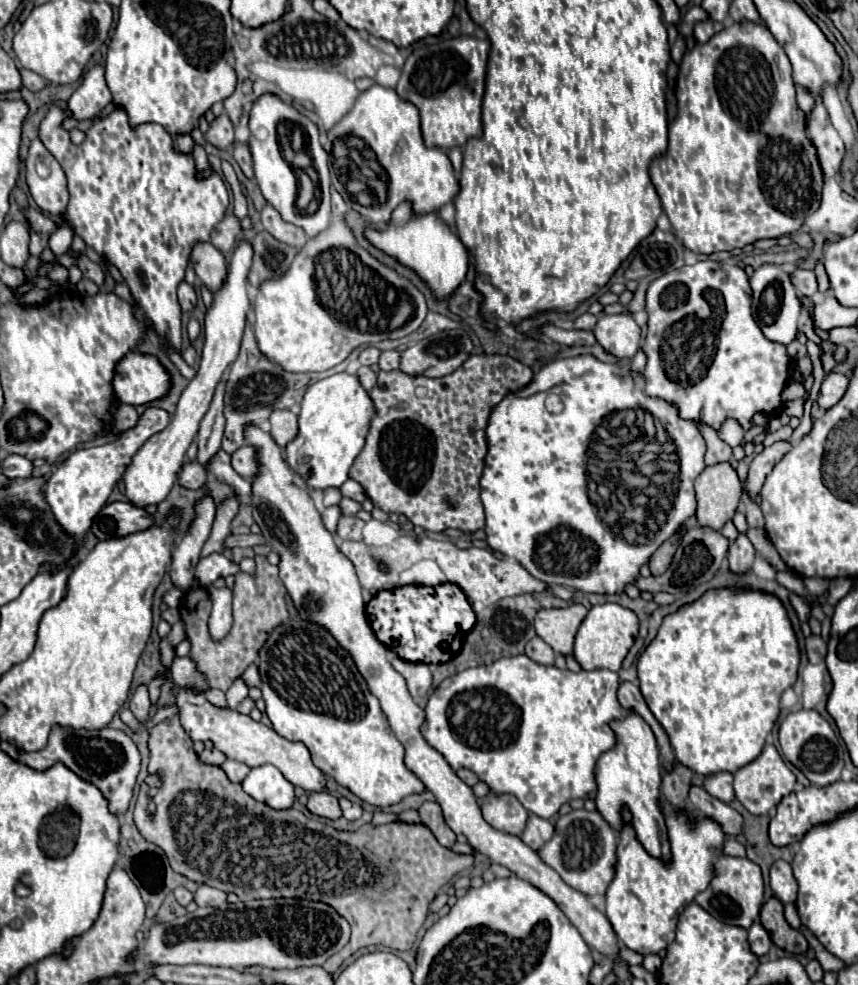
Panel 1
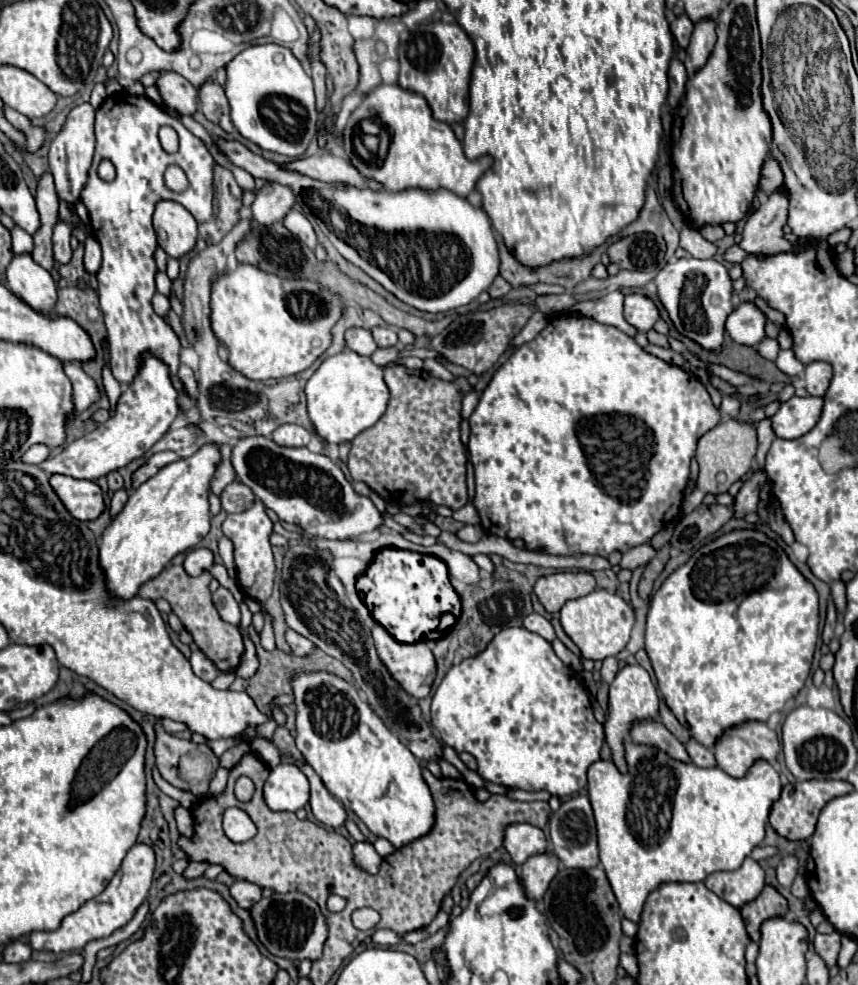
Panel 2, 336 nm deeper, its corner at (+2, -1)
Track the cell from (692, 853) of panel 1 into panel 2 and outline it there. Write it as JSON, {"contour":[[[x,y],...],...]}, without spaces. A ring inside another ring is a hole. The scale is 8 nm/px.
{"contour":[[[626,739],[628,773],[620,773],[612,761],[596,761],[588,769],[588,797],[594,809],[600,845],[600,863],[608,875],[612,891],[618,899],[620,911],[626,919],[640,923],[644,903],[652,891],[662,883],[698,883],[716,871],[734,871],[742,865],[744,857],[762,843],[764,827],[774,801],[780,797],[780,777],[776,769],[758,761],[742,779],[734,779],[722,769],[698,769],[694,763],[682,765],[670,761],[666,753],[634,745]]]}

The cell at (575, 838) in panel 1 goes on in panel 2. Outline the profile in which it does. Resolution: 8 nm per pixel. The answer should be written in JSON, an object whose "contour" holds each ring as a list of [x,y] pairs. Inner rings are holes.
{"contour":[[[576,795],[576,797],[564,801],[556,813],[552,813],[552,817],[550,817],[550,841],[552,841],[554,855],[568,869],[592,869],[600,863],[594,813],[592,813],[592,805],[590,805],[588,797]]]}

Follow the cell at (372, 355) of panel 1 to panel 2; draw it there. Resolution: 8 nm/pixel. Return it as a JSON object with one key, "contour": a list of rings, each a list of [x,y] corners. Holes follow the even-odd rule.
{"contour":[[[348,329],[346,331],[346,345],[348,349],[356,351],[358,355],[370,357],[376,351],[376,343],[372,339],[372,333],[366,329]]]}

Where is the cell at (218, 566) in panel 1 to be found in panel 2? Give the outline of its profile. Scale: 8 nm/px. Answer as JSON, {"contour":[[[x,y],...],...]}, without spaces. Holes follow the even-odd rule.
{"contour":[[[192,549],[188,555],[186,555],[186,561],[184,561],[184,569],[188,575],[192,577],[198,577],[202,571],[210,571],[214,565],[214,555],[210,549]]]}

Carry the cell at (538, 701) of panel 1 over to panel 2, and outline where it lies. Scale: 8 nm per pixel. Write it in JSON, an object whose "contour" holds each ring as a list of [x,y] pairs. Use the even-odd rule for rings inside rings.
{"contour":[[[510,627],[504,629],[502,633],[498,633],[498,637],[494,637],[494,641],[486,647],[484,653],[480,653],[474,659],[464,659],[462,663],[454,665],[446,677],[442,679],[440,687],[436,689],[434,697],[432,697],[432,727],[436,731],[436,735],[440,737],[440,741],[446,747],[452,747],[456,753],[470,753],[476,757],[478,761],[478,775],[486,781],[492,781],[496,785],[504,785],[510,789],[524,789],[524,791],[548,791],[554,797],[568,797],[578,793],[584,787],[584,775],[588,771],[588,767],[592,763],[596,763],[600,759],[600,749],[604,745],[604,725],[596,721],[594,713],[592,713],[592,703],[590,703],[590,695],[584,689],[584,685],[580,683],[580,693],[578,693],[578,683],[572,675],[572,671],[556,657],[556,653],[552,651],[552,645],[538,637],[536,633],[530,633],[522,627]]]}

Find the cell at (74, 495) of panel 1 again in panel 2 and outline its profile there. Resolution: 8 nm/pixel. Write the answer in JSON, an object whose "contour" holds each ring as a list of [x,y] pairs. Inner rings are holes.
{"contour":[[[144,355],[138,377],[120,395],[114,415],[106,423],[100,423],[92,433],[72,441],[58,455],[46,459],[40,467],[46,473],[62,473],[88,481],[96,481],[112,471],[126,467],[130,461],[142,457],[156,441],[164,437],[170,423],[178,417],[176,397],[178,393],[172,387],[168,367],[152,355]]]}

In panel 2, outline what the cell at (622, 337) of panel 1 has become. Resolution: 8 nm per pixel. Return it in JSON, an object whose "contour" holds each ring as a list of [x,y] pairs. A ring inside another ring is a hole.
{"contour":[[[632,293],[632,295],[626,295],[624,299],[624,317],[640,333],[646,333],[658,321],[658,309],[648,297],[640,293]]]}

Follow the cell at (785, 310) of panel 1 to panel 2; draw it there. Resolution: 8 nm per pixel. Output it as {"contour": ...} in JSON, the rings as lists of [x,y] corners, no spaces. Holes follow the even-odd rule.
{"contour":[[[750,301],[740,303],[726,321],[728,335],[740,345],[758,345],[766,337],[766,315]]]}

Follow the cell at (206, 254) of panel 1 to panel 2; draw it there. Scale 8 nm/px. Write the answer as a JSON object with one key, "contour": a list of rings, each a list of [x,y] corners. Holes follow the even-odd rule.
{"contour":[[[160,201],[154,211],[154,231],[158,245],[168,257],[180,259],[196,247],[198,223],[196,219],[174,201]]]}

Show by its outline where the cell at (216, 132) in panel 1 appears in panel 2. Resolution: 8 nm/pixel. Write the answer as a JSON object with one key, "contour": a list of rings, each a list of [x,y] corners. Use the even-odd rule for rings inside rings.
{"contour":[[[160,73],[156,87],[160,89],[160,95],[168,103],[168,107],[176,109],[182,115],[194,115],[196,113],[196,109],[200,105],[198,89],[194,85],[190,85],[190,81],[186,81],[182,75]]]}

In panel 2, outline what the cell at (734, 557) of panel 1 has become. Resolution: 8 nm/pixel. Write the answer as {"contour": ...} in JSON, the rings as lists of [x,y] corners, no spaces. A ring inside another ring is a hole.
{"contour":[[[756,471],[756,473],[752,475],[752,479],[744,483],[744,487],[742,487],[740,493],[736,495],[736,501],[734,501],[734,507],[732,507],[736,519],[744,519],[744,515],[754,513],[754,511],[758,509],[758,491],[760,491],[760,487],[762,487],[762,483],[764,483],[766,479],[768,479],[766,473]]]}

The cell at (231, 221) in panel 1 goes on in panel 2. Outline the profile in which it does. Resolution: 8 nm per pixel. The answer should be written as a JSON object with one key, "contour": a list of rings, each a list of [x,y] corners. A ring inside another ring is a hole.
{"contour":[[[220,165],[214,167],[214,189],[216,189],[218,209],[210,221],[198,225],[200,237],[210,245],[220,243],[224,235],[232,231],[232,227],[240,219],[240,209],[242,209],[242,189],[236,185],[234,175]]]}

